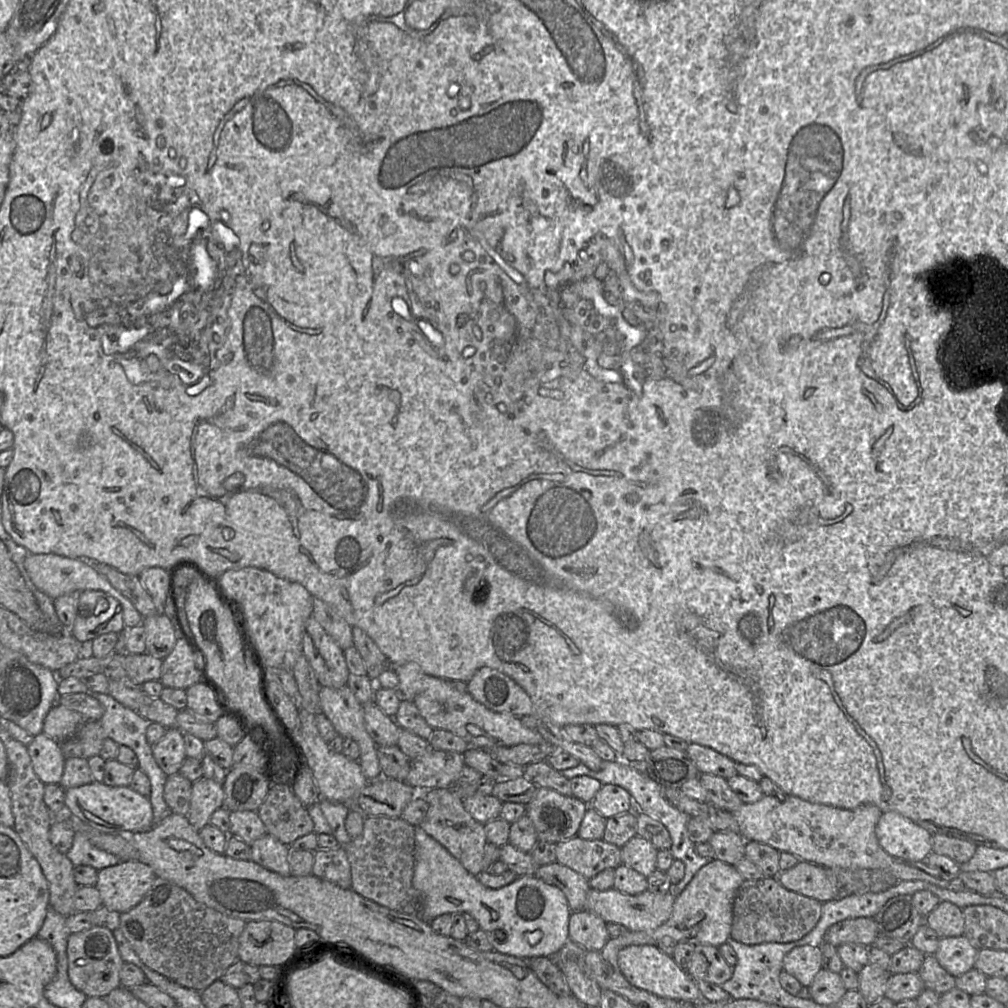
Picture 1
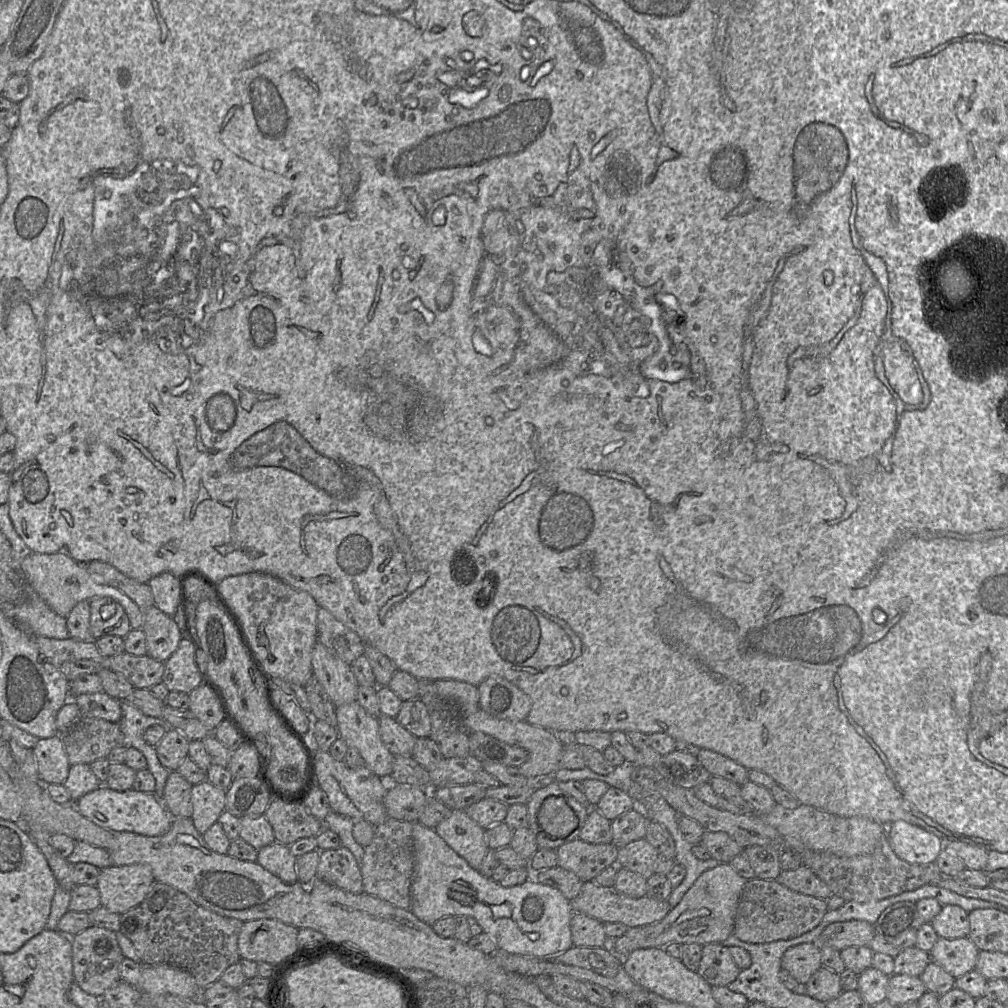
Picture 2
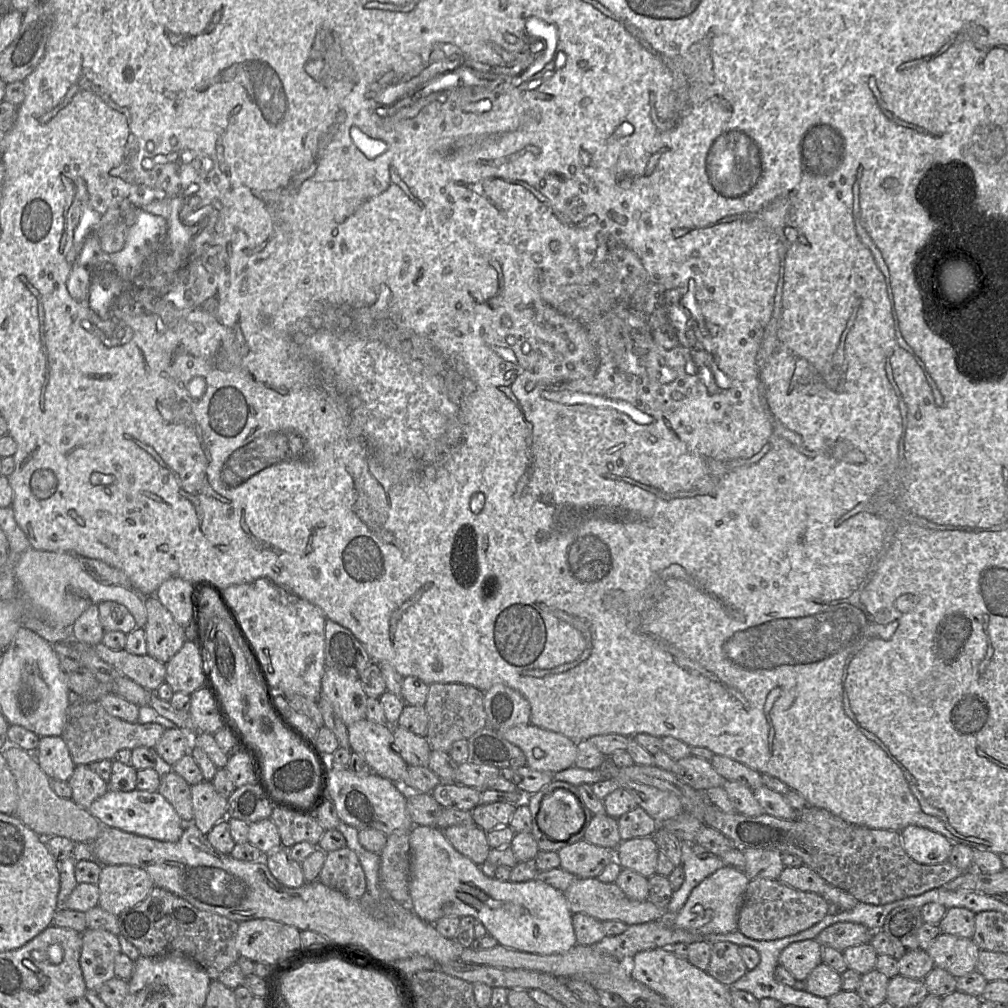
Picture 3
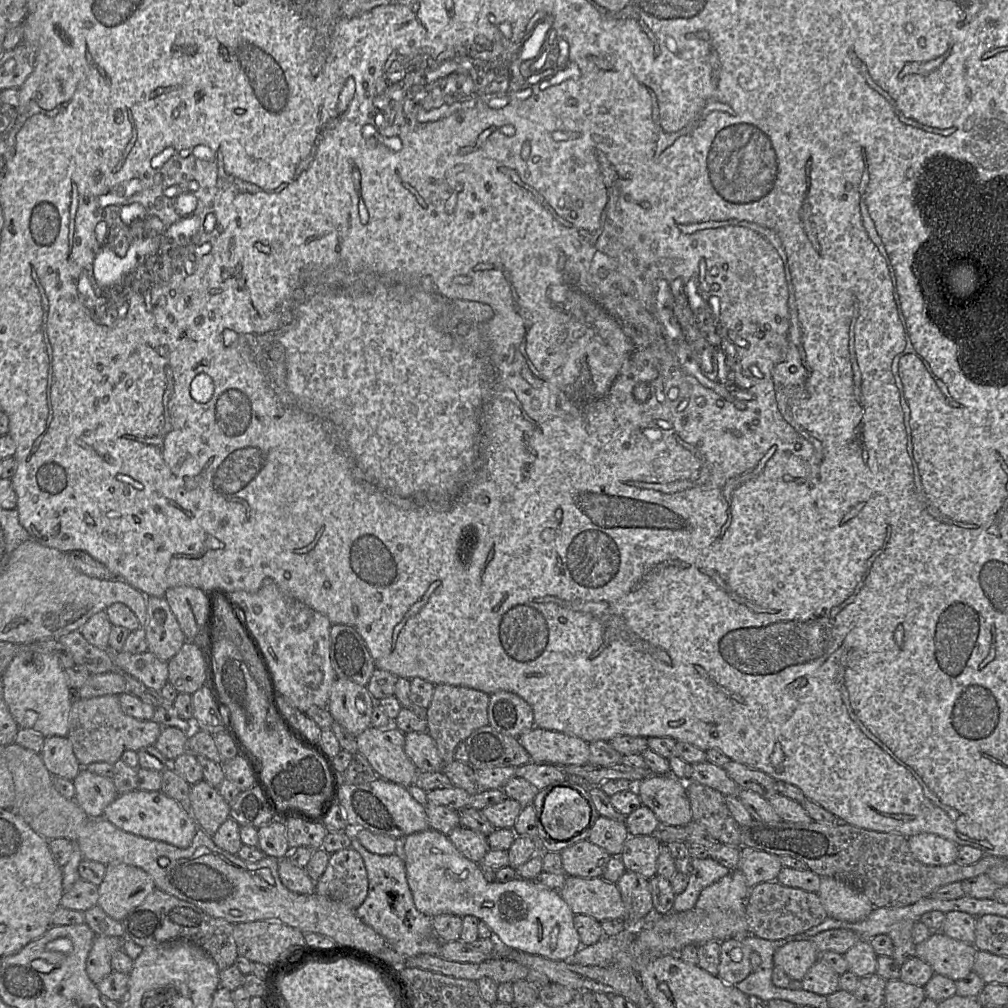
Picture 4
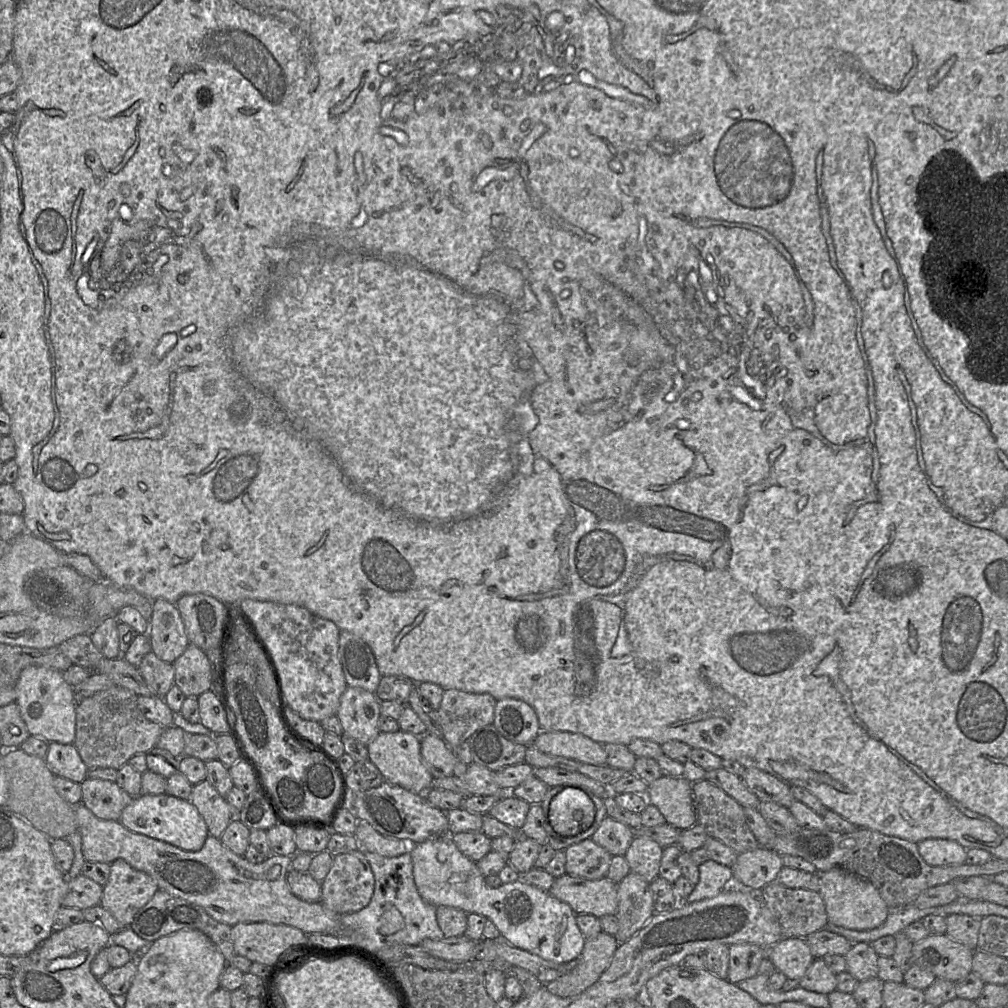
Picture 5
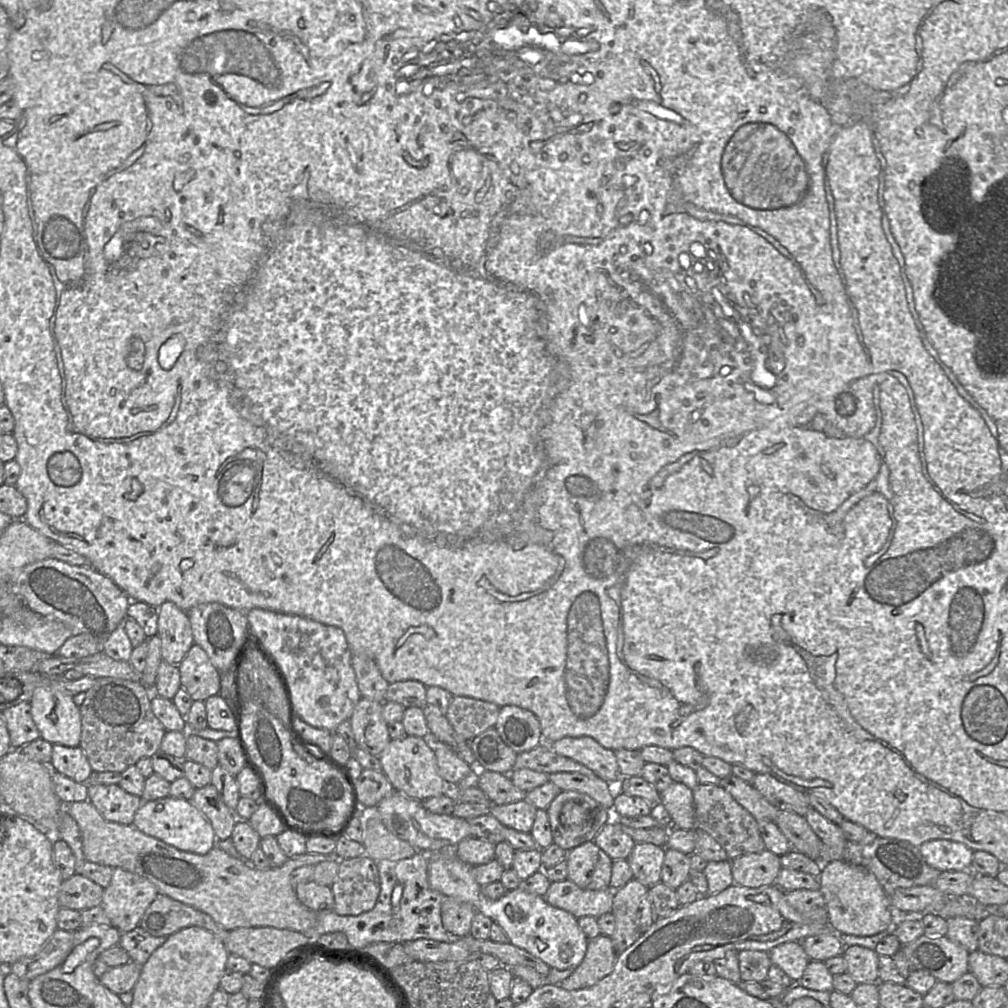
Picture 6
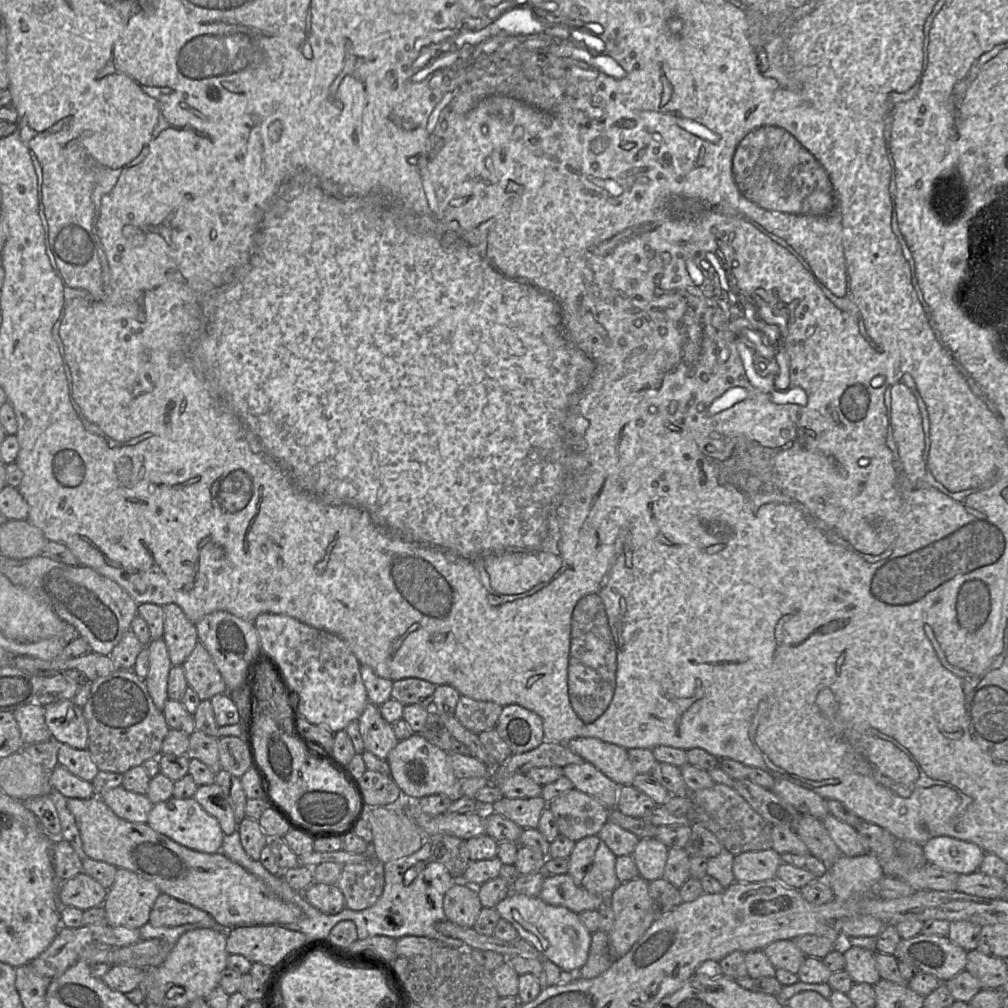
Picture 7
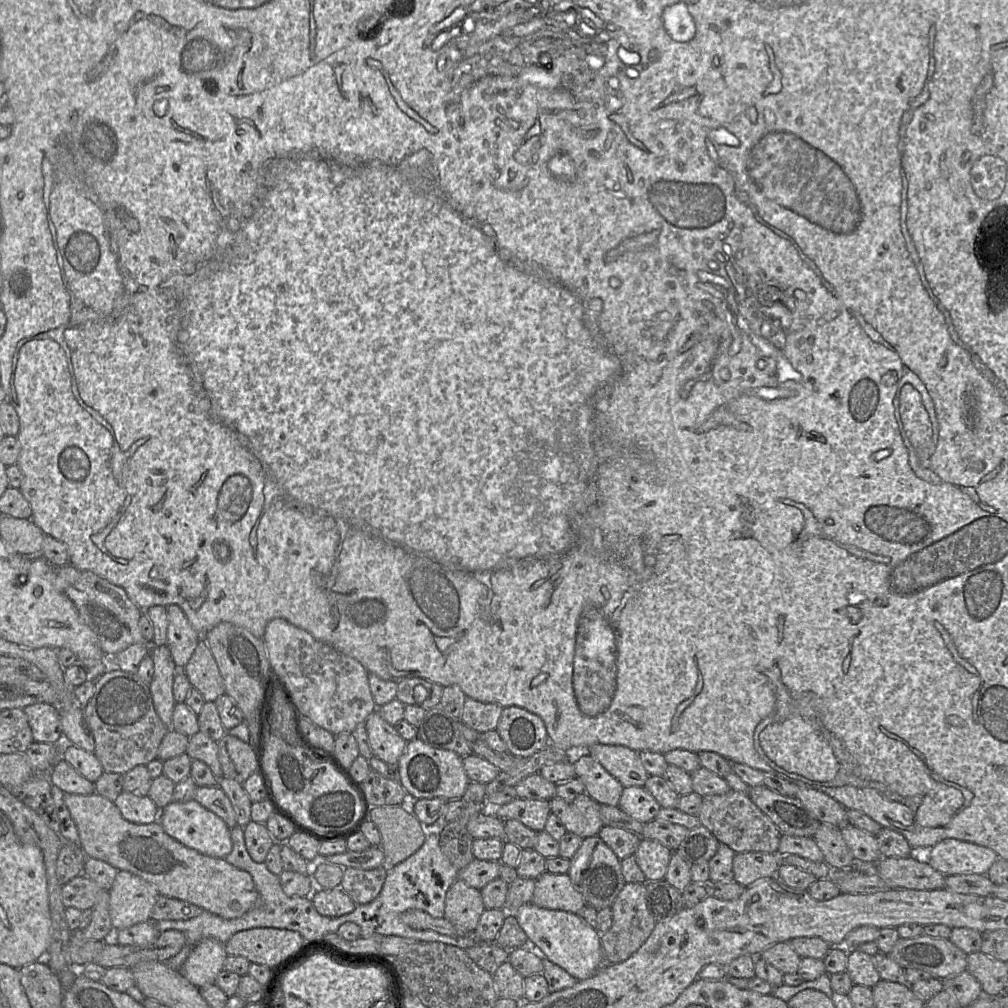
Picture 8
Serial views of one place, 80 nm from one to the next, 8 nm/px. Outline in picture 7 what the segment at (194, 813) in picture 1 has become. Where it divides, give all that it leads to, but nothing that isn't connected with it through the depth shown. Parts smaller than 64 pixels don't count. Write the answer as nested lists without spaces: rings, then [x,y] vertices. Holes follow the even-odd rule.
[[[215,783],[198,786],[193,798],[217,819],[224,835],[231,835],[237,830],[238,822],[220,786]]]

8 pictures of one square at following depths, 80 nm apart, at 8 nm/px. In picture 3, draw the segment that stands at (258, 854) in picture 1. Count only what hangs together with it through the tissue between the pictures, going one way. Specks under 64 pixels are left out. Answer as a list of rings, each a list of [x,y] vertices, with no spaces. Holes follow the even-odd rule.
[[[279,847],[269,854],[264,854],[264,860],[271,874],[284,886],[298,888],[304,885],[305,878],[301,863],[292,859],[289,848]]]

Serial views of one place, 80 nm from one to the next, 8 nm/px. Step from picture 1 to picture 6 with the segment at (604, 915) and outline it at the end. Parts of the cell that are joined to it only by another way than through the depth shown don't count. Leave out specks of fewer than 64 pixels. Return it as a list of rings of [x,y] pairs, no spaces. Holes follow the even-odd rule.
[[[566,878],[551,882],[544,898],[550,905],[571,913],[577,919],[583,916],[599,918],[612,912],[614,891],[611,888],[584,889]]]

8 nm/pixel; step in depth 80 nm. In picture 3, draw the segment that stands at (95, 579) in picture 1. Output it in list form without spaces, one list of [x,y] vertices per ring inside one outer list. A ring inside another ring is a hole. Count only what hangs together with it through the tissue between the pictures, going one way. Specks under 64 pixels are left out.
[[[31,547],[16,567],[16,578],[31,607],[42,612],[46,620],[56,627],[71,630],[77,618],[89,606],[102,601],[115,601],[124,605],[133,615],[137,628],[143,628],[147,622],[145,598],[142,595],[135,590],[95,580],[72,553],[40,551]]]

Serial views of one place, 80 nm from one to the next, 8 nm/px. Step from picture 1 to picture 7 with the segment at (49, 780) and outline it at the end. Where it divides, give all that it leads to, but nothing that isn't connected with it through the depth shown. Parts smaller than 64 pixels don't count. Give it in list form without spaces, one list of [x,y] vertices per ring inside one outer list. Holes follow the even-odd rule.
[[[59,744],[57,760],[58,765],[64,766],[72,774],[87,782],[92,782],[99,772],[87,749],[75,749],[67,744]]]

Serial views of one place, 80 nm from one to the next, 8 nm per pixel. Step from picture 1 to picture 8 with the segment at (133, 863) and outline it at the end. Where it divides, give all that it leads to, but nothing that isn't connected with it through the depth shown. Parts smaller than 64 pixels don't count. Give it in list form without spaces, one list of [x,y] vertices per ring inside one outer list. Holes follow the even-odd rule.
[[[120,870],[109,896],[110,918],[117,931],[149,921],[160,893],[141,877]]]

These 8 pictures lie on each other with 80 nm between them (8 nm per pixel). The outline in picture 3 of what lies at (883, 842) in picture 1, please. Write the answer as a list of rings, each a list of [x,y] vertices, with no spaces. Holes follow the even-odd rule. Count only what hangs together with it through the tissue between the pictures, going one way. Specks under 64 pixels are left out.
[[[917,825],[906,826],[899,832],[906,854],[914,861],[925,865],[947,861],[953,843],[944,835]]]

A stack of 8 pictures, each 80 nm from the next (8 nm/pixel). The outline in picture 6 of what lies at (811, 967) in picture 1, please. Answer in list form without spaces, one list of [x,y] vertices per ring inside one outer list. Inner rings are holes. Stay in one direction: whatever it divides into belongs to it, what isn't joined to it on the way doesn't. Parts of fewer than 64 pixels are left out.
[[[785,942],[769,952],[771,963],[781,968],[796,984],[802,977],[810,959],[801,942]]]

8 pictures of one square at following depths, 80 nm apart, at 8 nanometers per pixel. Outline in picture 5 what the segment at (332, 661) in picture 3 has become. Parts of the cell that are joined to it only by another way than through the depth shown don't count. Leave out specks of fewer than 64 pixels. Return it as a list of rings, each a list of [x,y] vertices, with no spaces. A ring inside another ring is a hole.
[[[340,630],[338,657],[349,687],[358,687],[375,693],[381,674],[370,647],[359,637]]]

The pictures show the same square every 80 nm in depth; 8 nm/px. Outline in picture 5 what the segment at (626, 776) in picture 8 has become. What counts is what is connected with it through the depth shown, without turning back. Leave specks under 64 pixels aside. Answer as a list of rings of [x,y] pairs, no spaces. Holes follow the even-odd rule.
[[[541,731],[530,745],[552,756],[597,766],[606,765],[603,745],[579,733]]]

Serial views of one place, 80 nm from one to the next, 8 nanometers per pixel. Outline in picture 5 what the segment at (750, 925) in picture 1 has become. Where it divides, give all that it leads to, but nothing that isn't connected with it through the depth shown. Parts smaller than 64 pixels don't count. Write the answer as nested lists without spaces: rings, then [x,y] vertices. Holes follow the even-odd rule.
[[[773,882],[762,889],[767,907],[776,917],[783,938],[807,938],[825,929],[828,917],[818,892],[787,888]]]

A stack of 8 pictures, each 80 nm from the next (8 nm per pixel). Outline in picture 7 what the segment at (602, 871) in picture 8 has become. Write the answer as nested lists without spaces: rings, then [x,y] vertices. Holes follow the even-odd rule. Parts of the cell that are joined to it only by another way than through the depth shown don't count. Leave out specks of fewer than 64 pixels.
[[[597,835],[588,836],[575,843],[568,857],[568,874],[577,886],[609,899],[620,884],[615,871],[616,858]]]

